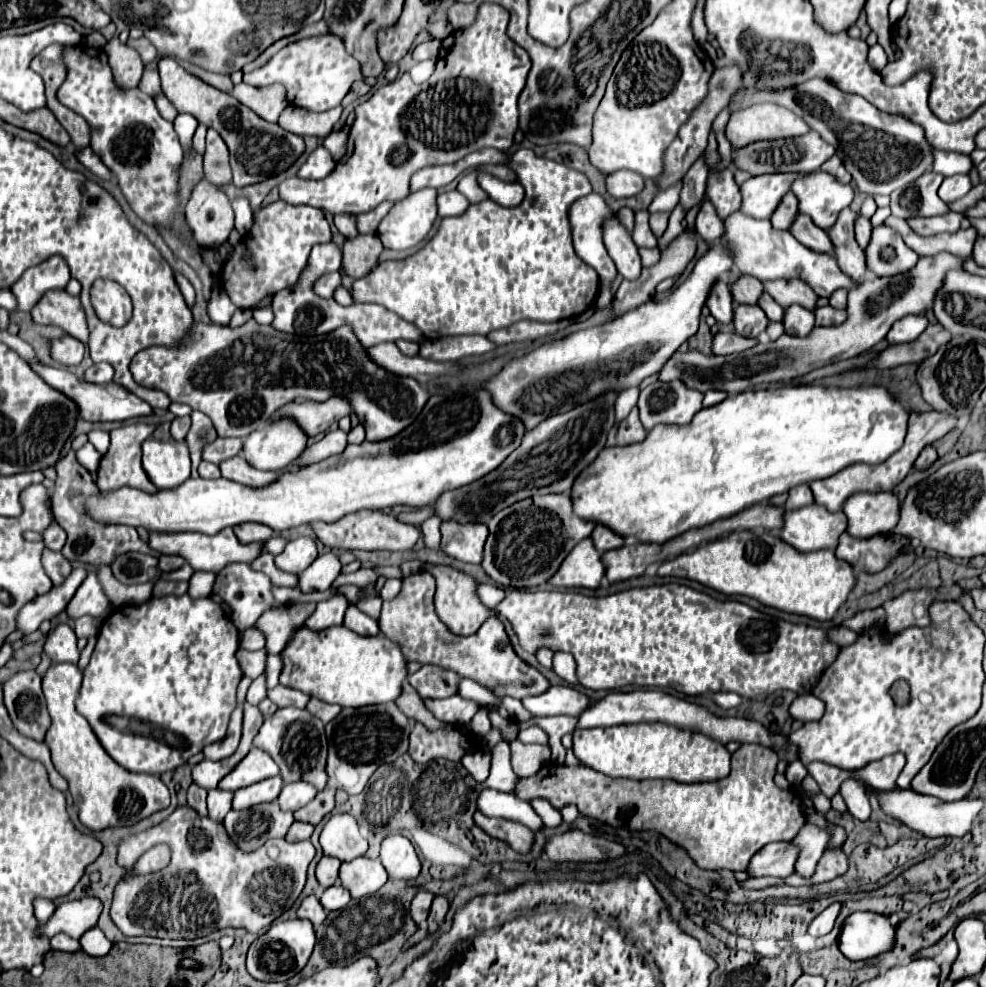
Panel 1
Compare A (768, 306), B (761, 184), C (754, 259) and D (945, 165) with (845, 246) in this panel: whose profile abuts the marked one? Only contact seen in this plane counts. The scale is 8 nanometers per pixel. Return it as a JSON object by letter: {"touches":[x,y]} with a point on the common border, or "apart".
{"A":"apart","B":"apart","C":{"touches":[842,270]},"D":"apart"}

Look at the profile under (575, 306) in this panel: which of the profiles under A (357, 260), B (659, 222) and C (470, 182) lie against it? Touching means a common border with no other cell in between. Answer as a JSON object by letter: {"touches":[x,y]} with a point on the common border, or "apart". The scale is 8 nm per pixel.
{"A":{"touches":[367,273]},"B":"apart","C":{"touches":[478,202]}}

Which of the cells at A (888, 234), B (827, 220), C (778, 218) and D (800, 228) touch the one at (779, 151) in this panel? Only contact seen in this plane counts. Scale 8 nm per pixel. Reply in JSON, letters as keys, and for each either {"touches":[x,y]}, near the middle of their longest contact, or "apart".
{"A":"apart","B":{"touches":[809,171]},"C":"apart","D":"apart"}

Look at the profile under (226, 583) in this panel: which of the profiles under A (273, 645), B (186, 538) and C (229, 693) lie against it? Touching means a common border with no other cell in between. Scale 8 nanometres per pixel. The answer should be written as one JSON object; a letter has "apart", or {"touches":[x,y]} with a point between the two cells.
{"A":{"touches":[262,613]},"B":{"touches":[233,562]},"C":{"touches":[234,624]}}

